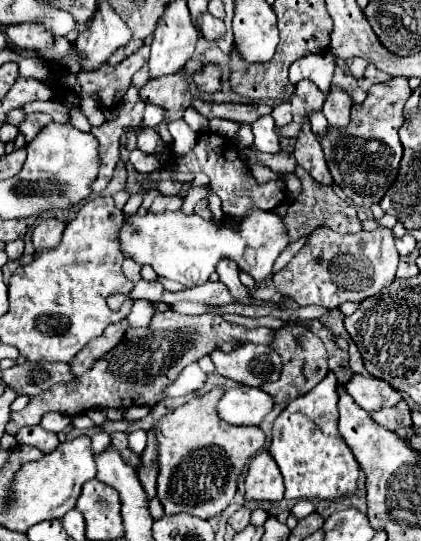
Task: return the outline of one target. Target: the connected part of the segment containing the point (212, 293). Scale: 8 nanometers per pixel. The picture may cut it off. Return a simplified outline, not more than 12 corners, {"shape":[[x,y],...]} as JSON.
{"shape":[[207,282],[177,294],[163,294],[163,302],[181,300],[201,304],[231,304],[221,282]]}

